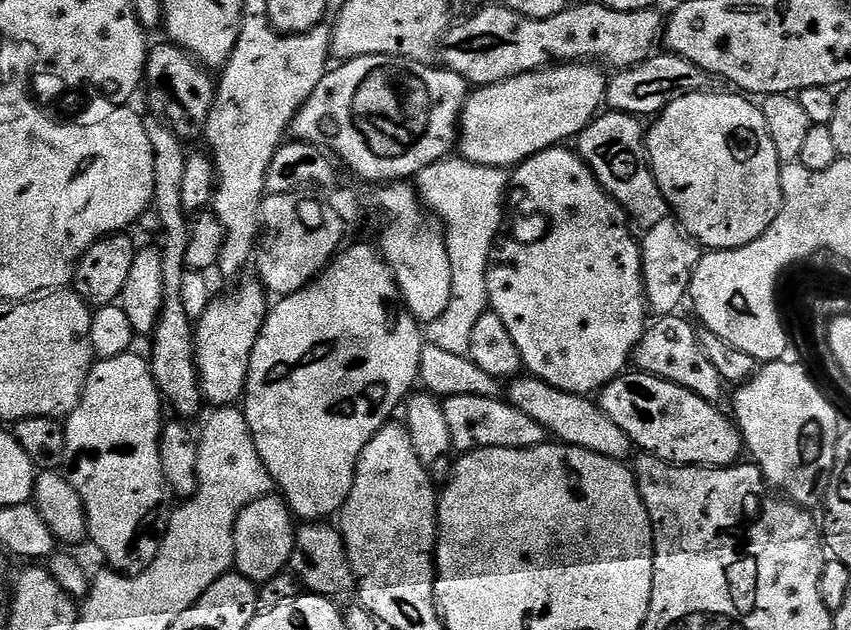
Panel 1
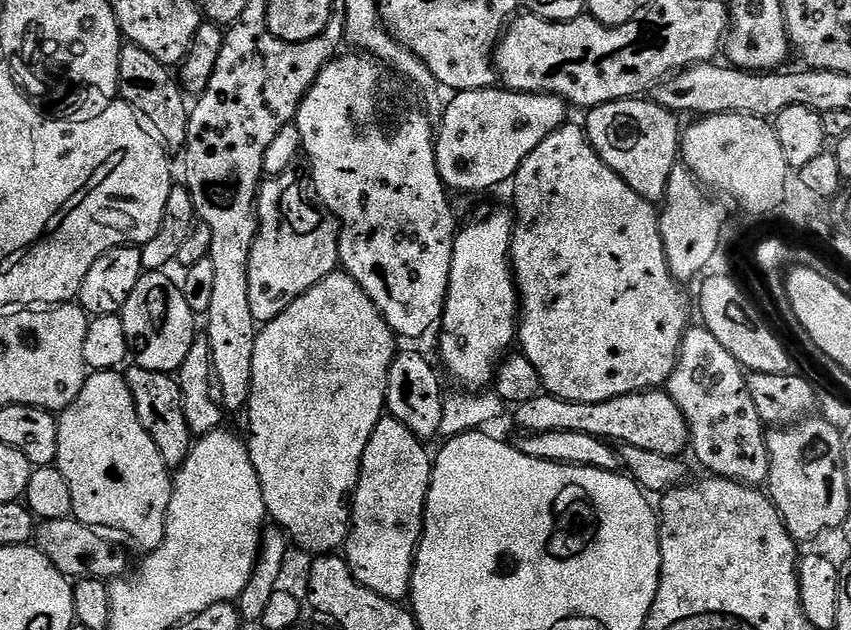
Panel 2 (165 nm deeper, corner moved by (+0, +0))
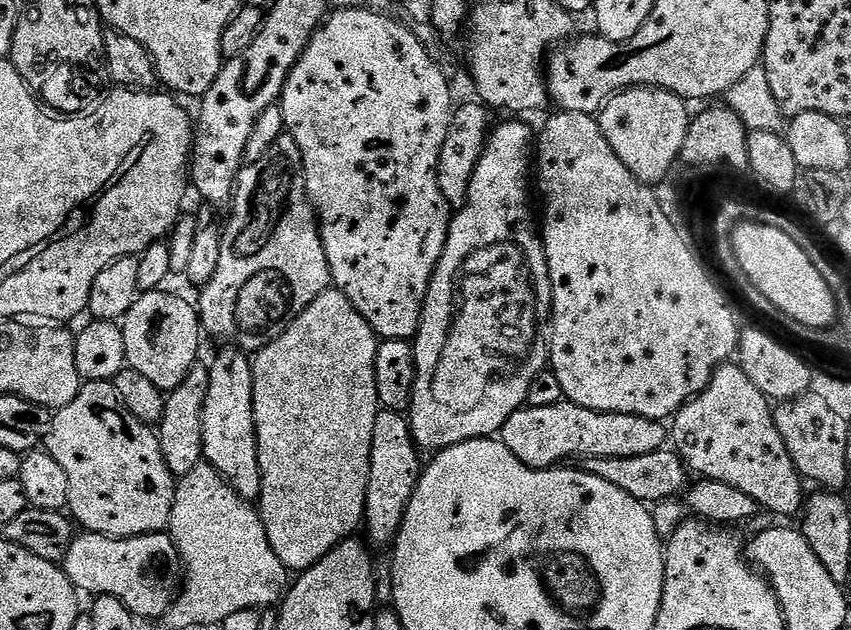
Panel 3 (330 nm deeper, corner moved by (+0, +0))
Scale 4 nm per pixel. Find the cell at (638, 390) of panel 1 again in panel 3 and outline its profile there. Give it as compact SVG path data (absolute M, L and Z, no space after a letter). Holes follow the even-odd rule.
M561 402L554 406L527 406L519 408L505 422L498 433L498 438L526 466L531 468L550 468L559 465L567 456L579 458L638 458L638 454L654 454L665 447L670 440L670 432L659 420L651 420L645 416L634 414L618 414L617 412L599 412L586 410L577 404Z

